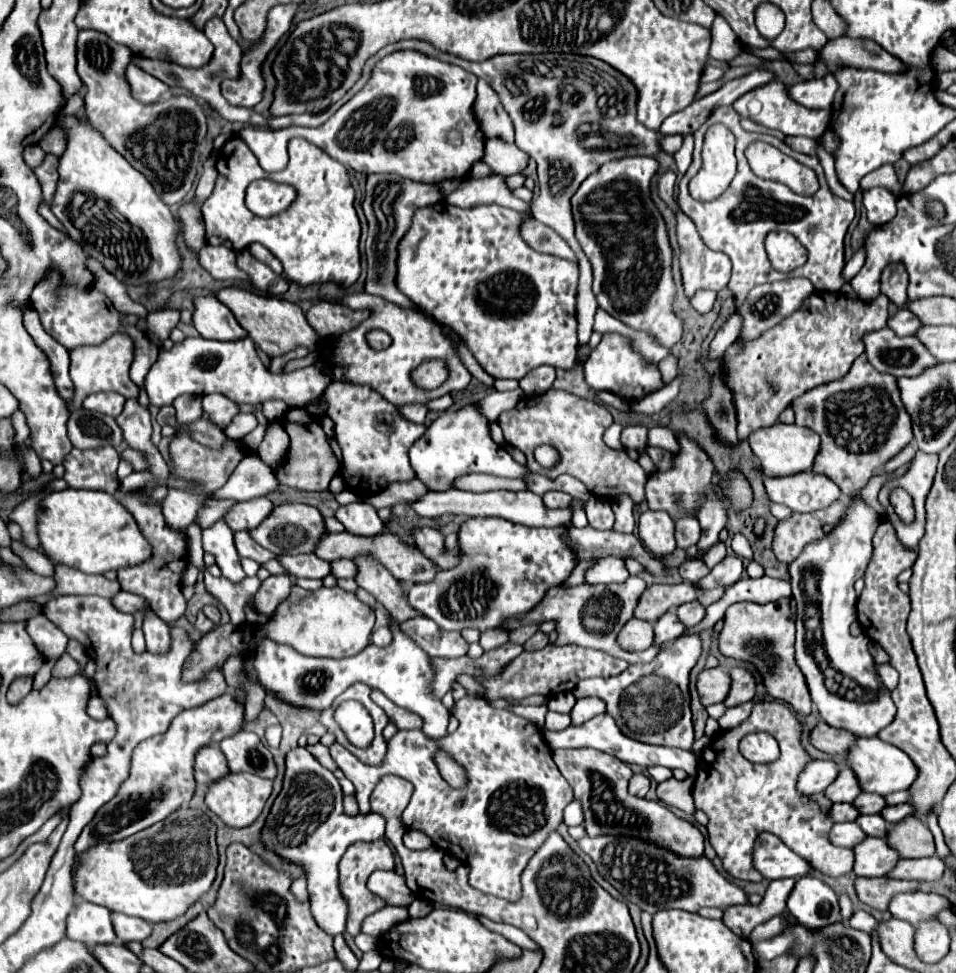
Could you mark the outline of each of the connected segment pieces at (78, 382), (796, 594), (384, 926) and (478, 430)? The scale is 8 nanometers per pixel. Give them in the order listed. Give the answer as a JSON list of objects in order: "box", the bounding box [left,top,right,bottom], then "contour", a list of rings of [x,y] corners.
[{"box":[69,332,141,408],"contour":[[[115,332],[113,336],[105,338],[105,342],[97,346],[77,346],[69,352],[71,356],[71,380],[75,384],[75,398],[71,408],[79,408],[83,398],[91,392],[101,392],[101,390],[115,390],[123,394],[125,398],[139,398],[141,388],[129,378],[129,370],[133,364],[135,356],[135,342],[129,334],[125,332]]]},{"box":[789,492,895,736],"contour":[[[857,492],[849,498],[847,510],[837,526],[823,538],[809,542],[789,564],[793,598],[797,602],[795,658],[805,674],[813,702],[821,718],[833,726],[859,736],[877,736],[895,718],[891,692],[883,686],[869,654],[869,638],[851,636],[849,624],[857,620],[857,596],[853,590],[873,554],[873,534],[879,514]]]},{"box":[361,906,409,936],"contour":[[[383,906],[381,910],[377,910],[375,914],[371,914],[363,920],[361,932],[369,934],[369,936],[381,936],[397,922],[403,922],[407,918],[409,918],[409,912],[405,906]]]},{"box":[409,404,591,502],"contour":[[[469,404],[457,412],[443,412],[409,450],[411,466],[417,474],[417,478],[421,482],[425,482],[429,486],[429,490],[443,490],[443,484],[445,482],[451,484],[451,480],[457,476],[483,472],[483,474],[493,474],[493,476],[503,476],[503,478],[521,478],[527,482],[527,490],[537,496],[543,496],[549,490],[561,490],[561,492],[571,494],[573,498],[587,502],[591,492],[583,486],[583,482],[579,482],[577,478],[571,478],[567,474],[561,474],[555,480],[551,480],[551,478],[545,478],[531,470],[525,470],[525,466],[517,464],[505,448],[497,446],[491,440],[487,424],[489,422],[477,412],[477,408],[473,404]]]}]

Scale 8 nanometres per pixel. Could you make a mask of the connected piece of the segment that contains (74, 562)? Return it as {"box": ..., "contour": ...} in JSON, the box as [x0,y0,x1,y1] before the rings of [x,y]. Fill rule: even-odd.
{"box":[37,488,149,574],"contour":[[[67,488],[47,494],[37,512],[37,536],[51,562],[77,568],[85,574],[135,566],[149,554],[147,540],[139,532],[135,518],[113,496],[95,490]]]}

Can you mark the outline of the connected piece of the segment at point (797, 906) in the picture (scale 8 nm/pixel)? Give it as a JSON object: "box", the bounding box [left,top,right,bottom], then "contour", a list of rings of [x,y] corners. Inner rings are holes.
{"box":[787,876,839,932],"contour":[[[805,876],[797,880],[787,900],[787,910],[811,932],[839,922],[837,896],[825,882],[817,878]]]}

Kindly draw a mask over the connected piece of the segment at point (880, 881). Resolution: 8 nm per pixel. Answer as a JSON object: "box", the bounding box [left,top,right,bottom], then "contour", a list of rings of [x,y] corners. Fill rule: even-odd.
{"box":[855,878,919,910],"contour":[[[857,878],[855,880],[857,898],[875,910],[887,910],[887,904],[895,894],[917,890],[917,886],[919,886],[917,882],[891,880],[891,878]]]}

